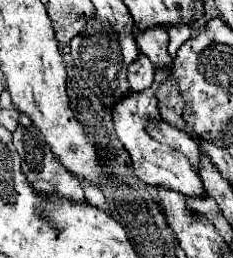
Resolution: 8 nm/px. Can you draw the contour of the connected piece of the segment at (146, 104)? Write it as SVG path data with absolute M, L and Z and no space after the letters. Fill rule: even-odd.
M160 69L156 71L154 77L154 85L142 93L128 93L122 101L116 103L114 113L112 113L112 121L118 133L118 139L124 143L126 151L132 157L132 165L134 165L134 173L148 185L164 185L170 187L174 191L180 191L186 197L202 197L206 195L204 187L202 187L202 179L198 177L198 173L194 171L192 163L186 159L186 155L182 155L180 151L174 151L174 147L166 147L158 141L154 141L146 131L146 121L148 119L160 119L158 117L158 109L156 109L156 89L162 83L162 79L166 79L166 71Z

